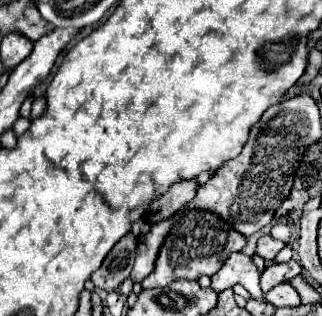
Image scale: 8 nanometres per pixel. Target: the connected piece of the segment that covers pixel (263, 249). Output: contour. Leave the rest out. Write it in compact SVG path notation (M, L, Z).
M268 235L268 237L262 237L262 239L258 241L258 245L256 245L256 255L260 255L260 257L266 259L266 261L272 261L282 247L284 247L282 241L274 241L274 239Z

